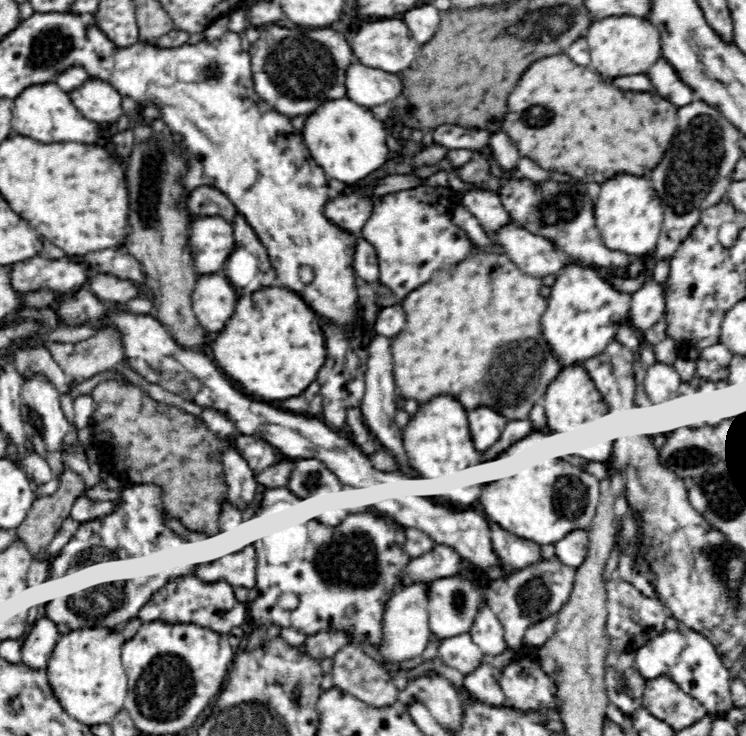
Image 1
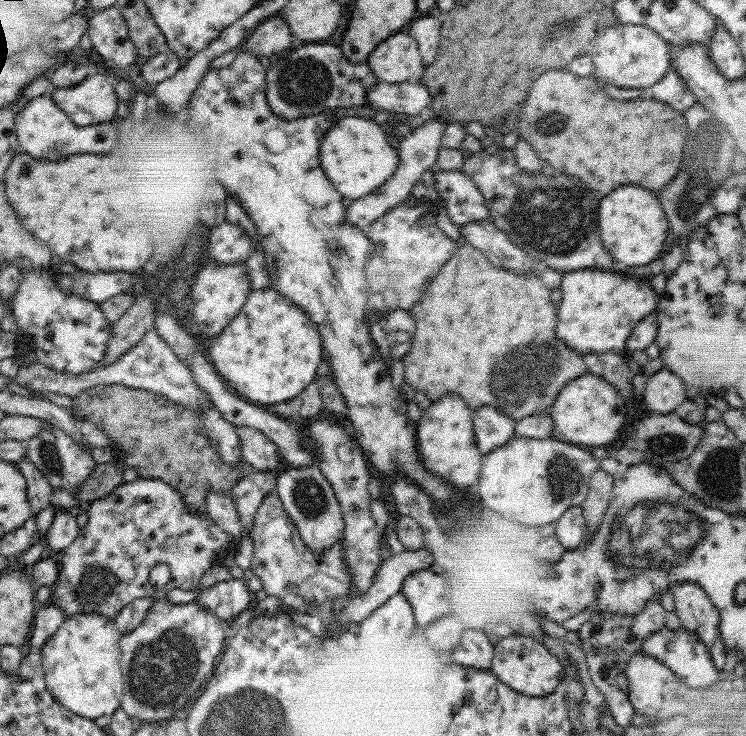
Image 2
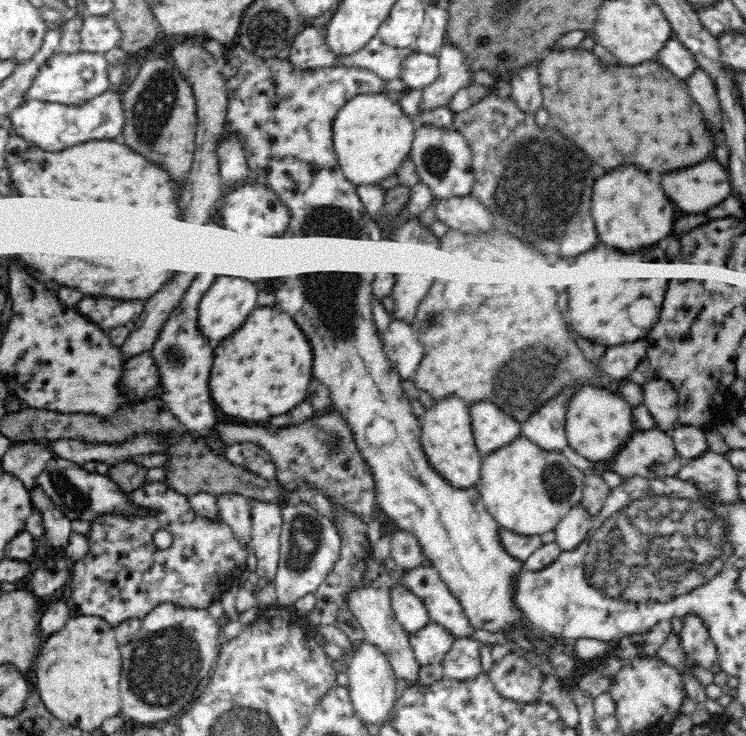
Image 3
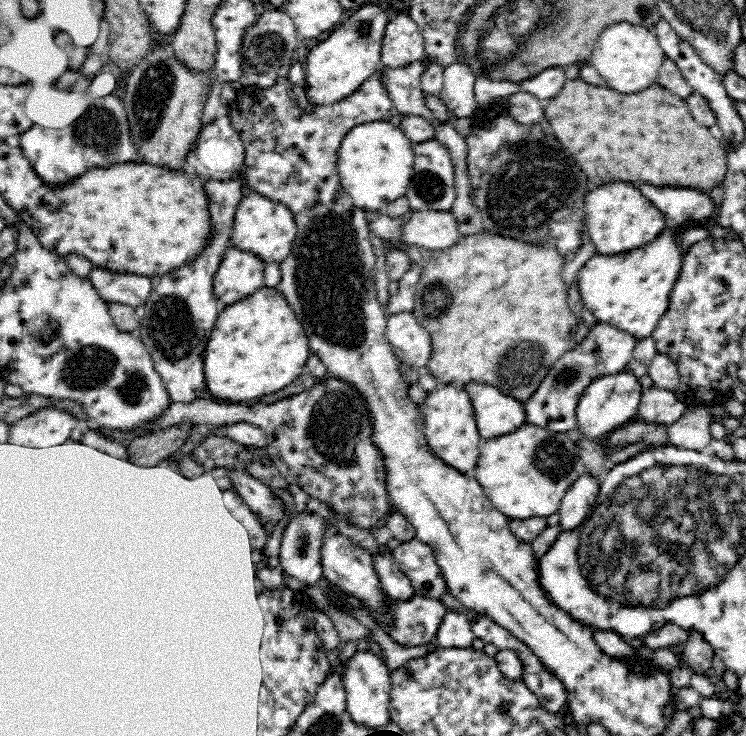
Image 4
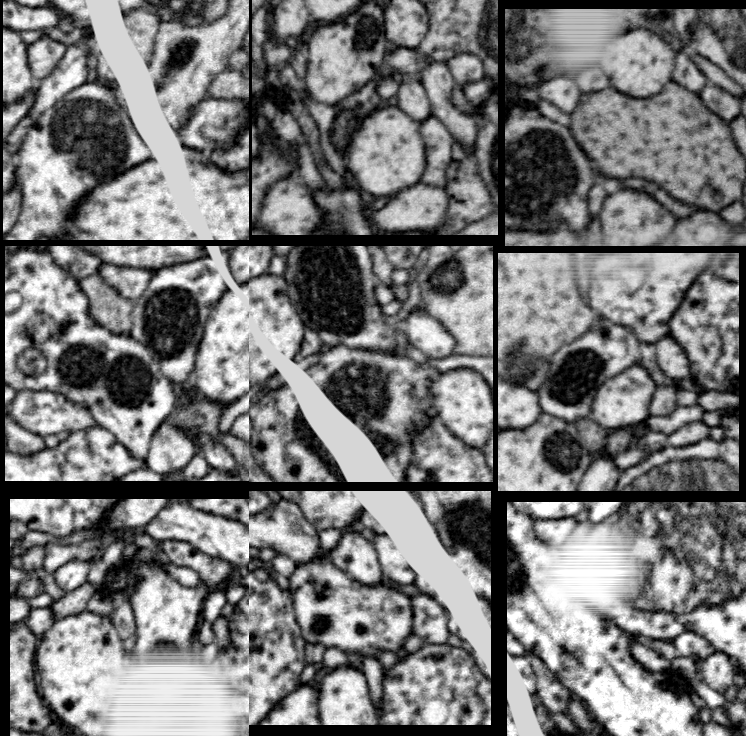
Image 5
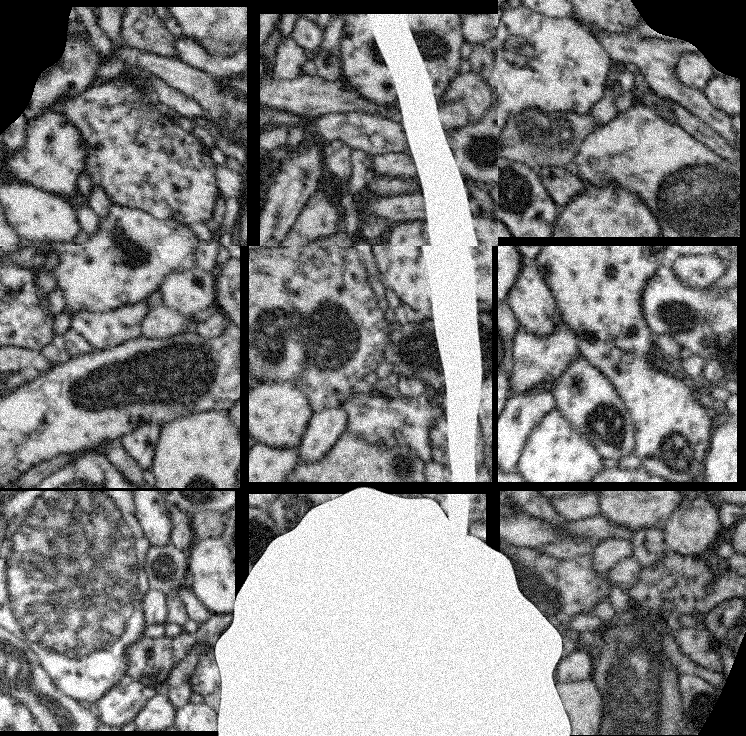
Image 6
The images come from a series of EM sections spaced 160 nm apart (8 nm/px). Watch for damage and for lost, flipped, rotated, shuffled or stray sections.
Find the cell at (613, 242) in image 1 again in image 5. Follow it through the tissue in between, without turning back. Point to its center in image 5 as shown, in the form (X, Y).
(632, 221)

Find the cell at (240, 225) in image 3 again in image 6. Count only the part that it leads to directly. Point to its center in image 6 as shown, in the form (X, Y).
(537, 360)

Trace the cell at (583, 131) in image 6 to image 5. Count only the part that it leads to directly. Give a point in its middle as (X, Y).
(110, 310)

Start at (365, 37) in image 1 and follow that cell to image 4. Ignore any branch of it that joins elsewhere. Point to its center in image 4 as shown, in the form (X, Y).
(403, 44)

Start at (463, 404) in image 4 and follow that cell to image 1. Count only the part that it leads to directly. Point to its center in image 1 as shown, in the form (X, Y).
(438, 440)

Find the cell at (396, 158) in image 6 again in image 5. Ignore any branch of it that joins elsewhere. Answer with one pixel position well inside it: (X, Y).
(170, 449)

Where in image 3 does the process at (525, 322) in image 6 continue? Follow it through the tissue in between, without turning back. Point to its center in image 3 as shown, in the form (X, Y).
(225, 308)

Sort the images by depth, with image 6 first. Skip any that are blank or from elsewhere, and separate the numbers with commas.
6, 5, 4, 3, 2, 1

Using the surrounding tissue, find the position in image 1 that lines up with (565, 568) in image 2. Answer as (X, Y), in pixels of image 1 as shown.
(569, 580)

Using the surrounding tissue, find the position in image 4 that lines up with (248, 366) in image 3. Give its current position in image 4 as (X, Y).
(250, 346)

